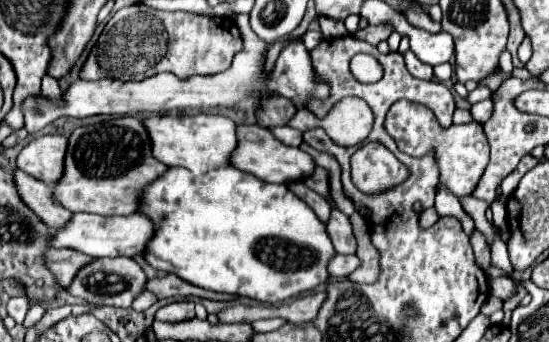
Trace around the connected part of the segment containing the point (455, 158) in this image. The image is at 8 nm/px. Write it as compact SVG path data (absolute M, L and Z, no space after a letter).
M399 100L387 112L385 130L397 142L397 148L409 156L423 156L429 150L435 150L435 160L437 160L439 172L441 172L439 188L441 186L449 188L457 198L471 194L471 190L475 190L475 186L479 184L483 170L487 168L489 146L487 146L487 136L483 132L483 126L479 122L453 124L443 130L437 124L435 114L427 106Z

